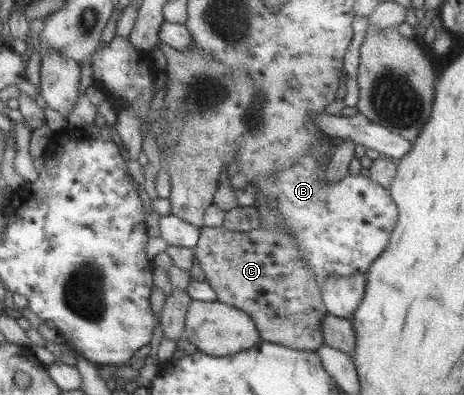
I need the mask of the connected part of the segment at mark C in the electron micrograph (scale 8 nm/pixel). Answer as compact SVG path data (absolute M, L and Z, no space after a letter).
M222 225L217 227L203 227L199 234L196 246L194 249L194 259L199 264L201 271L205 277L205 282L213 289L216 301L223 303L225 305L231 305L232 307L241 309L244 313L249 315L249 318L256 325L257 332L259 333L261 341L267 341L269 343L275 343L277 345L283 345L284 347L297 350L306 350L311 352L316 352L316 350L325 343L322 339L322 331L320 329L320 321L323 318L323 315L327 315L325 307L322 305L320 297L319 283L320 280L315 278L315 275L309 271L309 267L303 265L303 259L301 259L301 249L297 247L293 235L283 229L283 227L257 227L253 230L245 231L239 233L237 231L229 231L225 229Z

